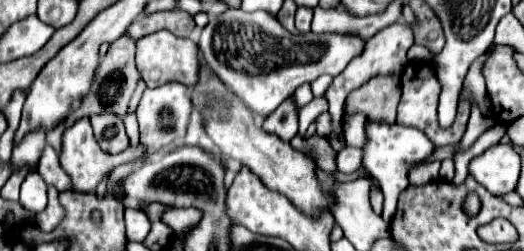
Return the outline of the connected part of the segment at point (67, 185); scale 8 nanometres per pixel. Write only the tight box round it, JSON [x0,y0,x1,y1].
[38,145,72,193]

